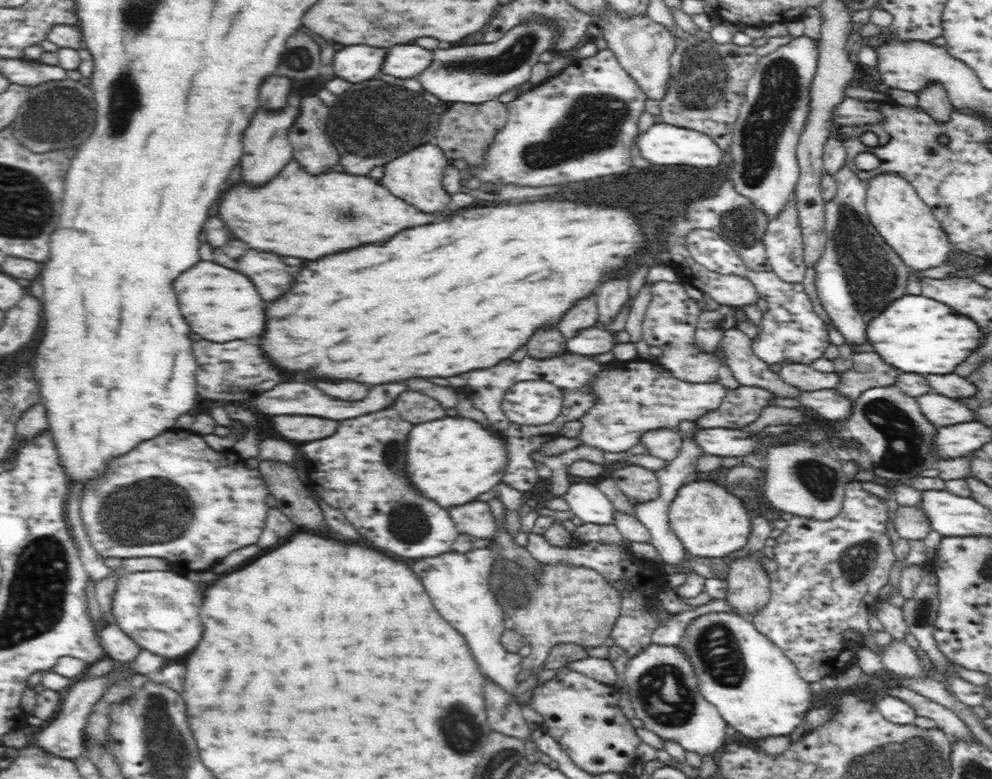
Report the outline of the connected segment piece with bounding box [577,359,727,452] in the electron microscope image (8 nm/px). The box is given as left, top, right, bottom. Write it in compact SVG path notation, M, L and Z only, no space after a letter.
M631 360L626 368L616 368L602 371L591 384L591 390L599 399L594 403L579 421L577 434L581 444L590 444L606 452L626 452L636 446L641 436L649 430L660 428L675 429L680 421L697 420L705 414L716 410L724 400L727 388L720 383L686 382L672 376L669 371L653 366L648 360Z

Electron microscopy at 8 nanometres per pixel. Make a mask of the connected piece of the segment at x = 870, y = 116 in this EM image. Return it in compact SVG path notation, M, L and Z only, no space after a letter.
M847 97L834 111L833 124L836 129L843 125L873 125L882 122L882 117L880 104Z

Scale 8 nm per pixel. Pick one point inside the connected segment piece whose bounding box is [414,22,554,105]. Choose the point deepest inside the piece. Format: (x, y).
(479, 73)

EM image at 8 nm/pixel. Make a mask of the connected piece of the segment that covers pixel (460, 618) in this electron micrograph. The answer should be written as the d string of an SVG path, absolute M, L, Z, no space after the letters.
M494 546L472 548L464 553L450 550L438 557L414 560L412 570L424 582L424 588L428 590L438 612L463 635L474 660L477 661L478 669L510 693L518 686L517 676L522 659L518 654L506 652L500 641L505 630L506 612L500 607L496 593L489 584L493 564L499 557L498 551Z

